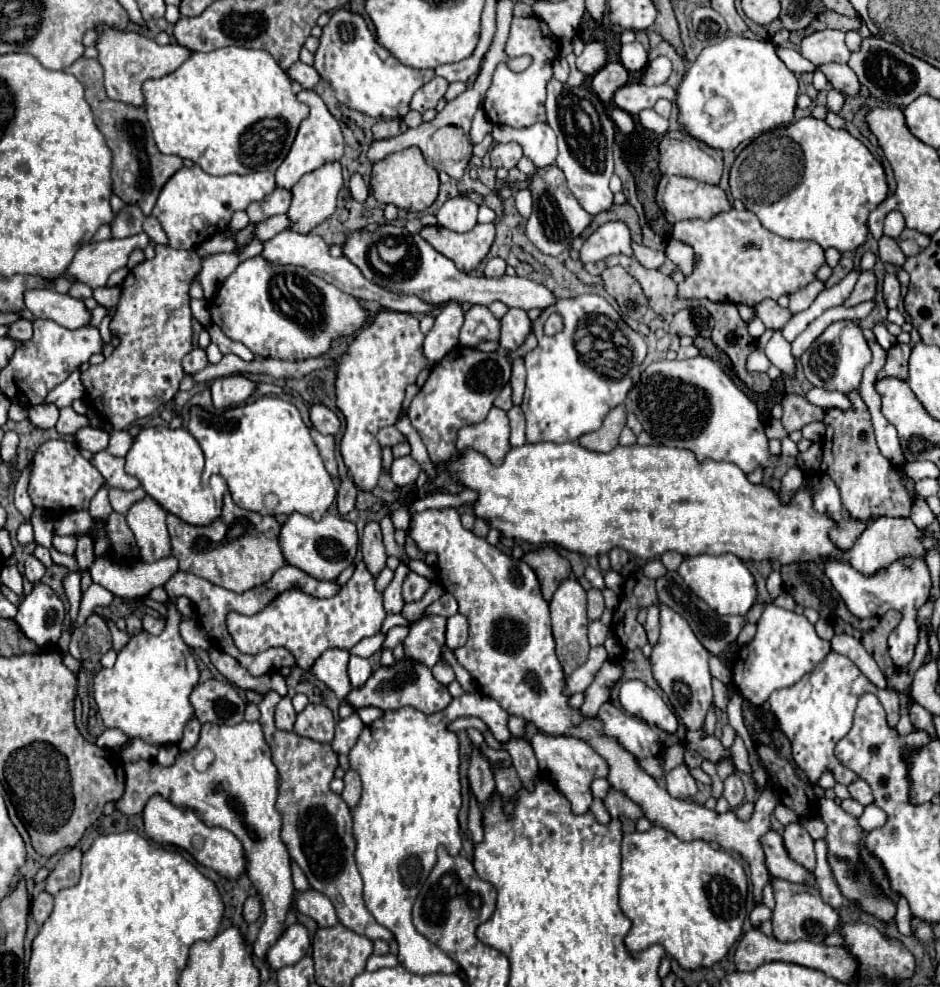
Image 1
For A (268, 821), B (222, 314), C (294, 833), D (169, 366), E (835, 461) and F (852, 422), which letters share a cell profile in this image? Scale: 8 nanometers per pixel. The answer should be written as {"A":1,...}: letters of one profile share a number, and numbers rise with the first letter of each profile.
{"A":1,"B":2,"C":3,"D":4,"E":5,"F":5}

